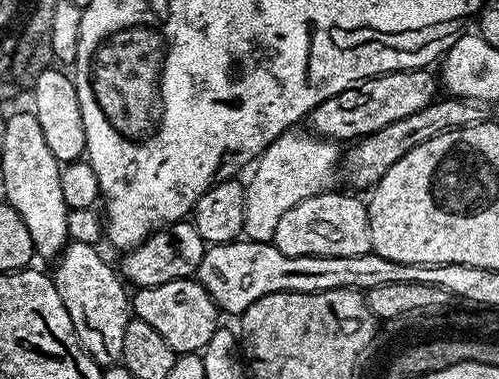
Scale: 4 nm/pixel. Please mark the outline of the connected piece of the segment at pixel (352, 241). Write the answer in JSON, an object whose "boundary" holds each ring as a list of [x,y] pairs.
{"boundary":[[[322,192],[311,196],[307,200],[303,200],[299,204],[295,204],[287,212],[283,212],[283,220],[279,220],[279,228],[275,228],[275,236],[273,237],[273,245],[279,248],[279,252],[287,252],[287,256],[359,256],[372,251],[371,244],[371,224],[369,223],[369,208],[364,201],[360,202],[352,193],[349,194],[333,194],[334,192]]]}

